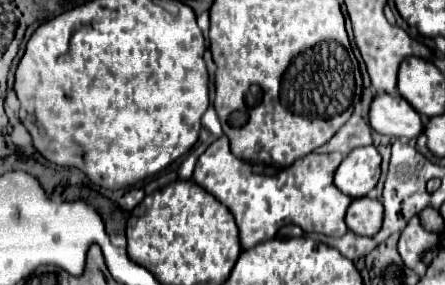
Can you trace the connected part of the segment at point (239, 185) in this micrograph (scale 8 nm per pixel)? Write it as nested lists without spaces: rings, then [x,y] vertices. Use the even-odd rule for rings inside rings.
[[[227,136],[215,140],[197,160],[193,180],[209,190],[223,206],[233,212],[241,248],[249,250],[259,242],[273,240],[277,230],[285,224],[297,224],[303,232],[319,232],[325,236],[343,236],[347,232],[345,212],[351,198],[337,190],[333,174],[343,160],[341,154],[309,154],[293,166],[277,170],[262,162],[243,162],[229,150]]]

